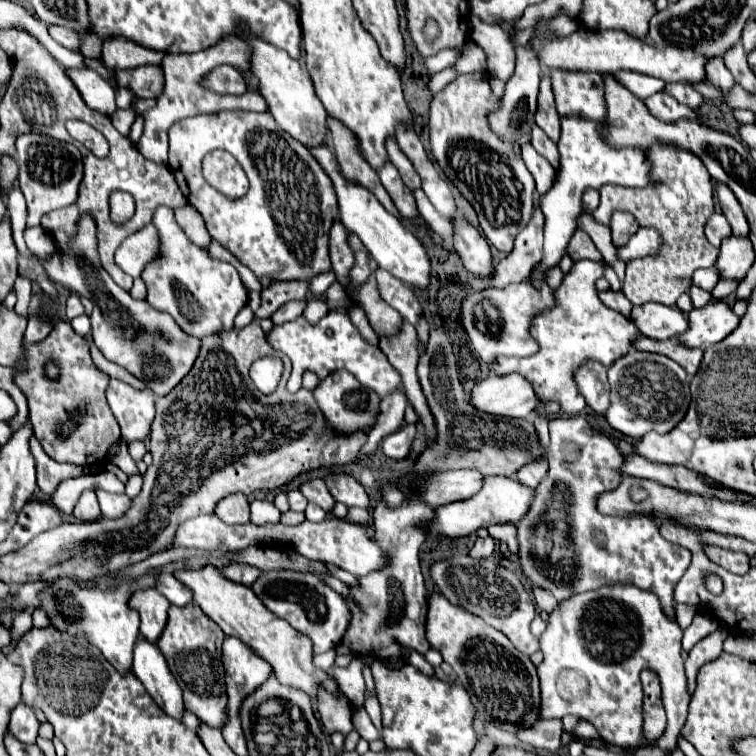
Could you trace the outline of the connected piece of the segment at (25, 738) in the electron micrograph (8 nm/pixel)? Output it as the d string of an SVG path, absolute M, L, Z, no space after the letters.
M19 703L9 717L9 733L19 739L21 743L35 743L39 735L39 721L31 707L25 703Z

